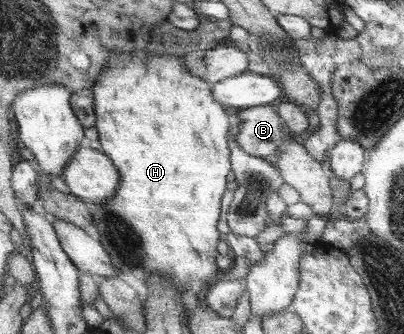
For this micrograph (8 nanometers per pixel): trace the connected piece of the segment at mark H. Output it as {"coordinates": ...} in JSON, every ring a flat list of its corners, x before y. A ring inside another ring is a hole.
{"coordinates":[[148,47,110,60,92,89,100,150,114,160,122,174,122,188,104,205,90,207,94,226,100,230,100,242,108,250,112,264,140,280,146,281,150,274,160,272,174,280,178,289,206,292,223,273,216,262,218,244,224,240,218,226,228,186,226,176,233,172,228,135,234,118,213,96,213,85,194,76,182,56,162,54,151,58]]}

